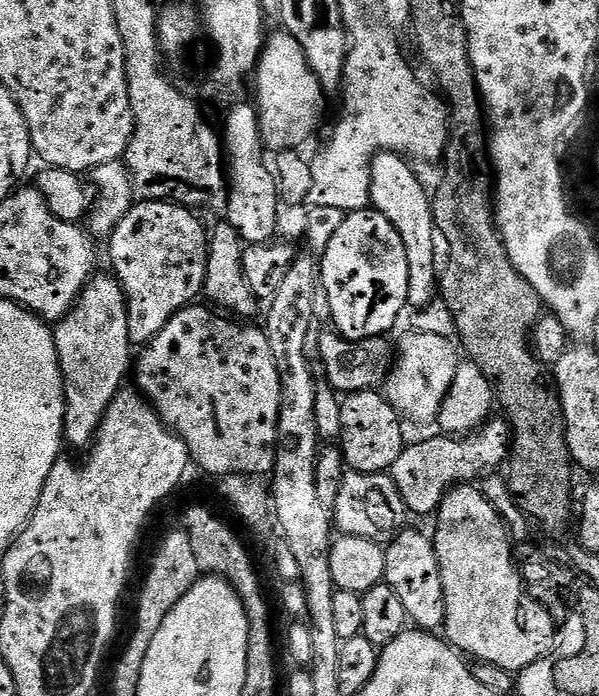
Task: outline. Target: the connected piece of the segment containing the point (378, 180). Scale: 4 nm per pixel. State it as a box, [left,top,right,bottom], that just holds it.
[370,152,438,309]

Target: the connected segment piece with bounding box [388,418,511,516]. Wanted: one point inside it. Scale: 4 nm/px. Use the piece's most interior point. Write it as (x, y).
(424, 472)

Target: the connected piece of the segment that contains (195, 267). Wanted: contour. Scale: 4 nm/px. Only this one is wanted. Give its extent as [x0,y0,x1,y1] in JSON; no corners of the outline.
[108,201,209,346]

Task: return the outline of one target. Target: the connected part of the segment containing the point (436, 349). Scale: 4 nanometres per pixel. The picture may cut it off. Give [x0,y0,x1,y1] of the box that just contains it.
[382,332,460,424]

